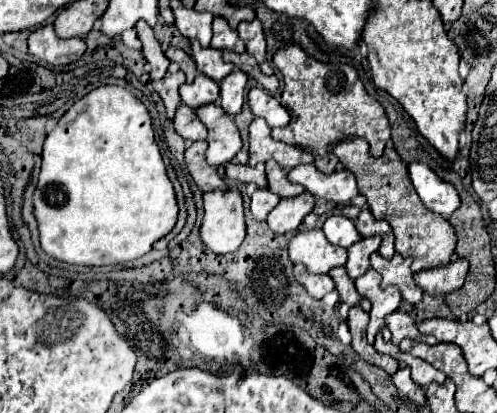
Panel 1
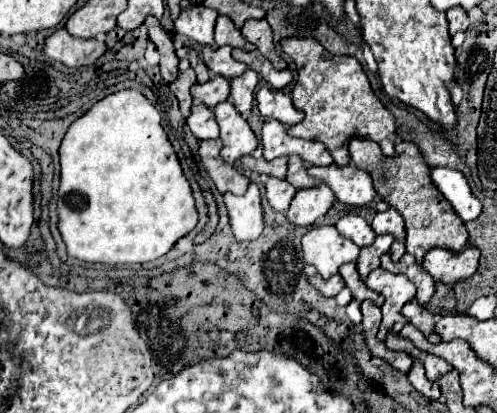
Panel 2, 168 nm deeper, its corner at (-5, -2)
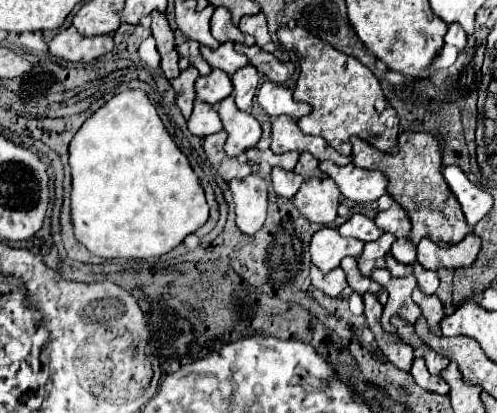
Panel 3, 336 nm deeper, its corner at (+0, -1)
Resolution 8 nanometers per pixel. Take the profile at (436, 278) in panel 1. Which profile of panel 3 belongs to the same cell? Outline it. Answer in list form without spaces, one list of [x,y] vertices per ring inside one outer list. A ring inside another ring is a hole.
[[[469,233],[461,243],[439,247],[437,243],[429,239],[421,239],[417,245],[417,261],[425,269],[457,269],[457,267],[469,267],[481,249],[481,239],[473,233]]]

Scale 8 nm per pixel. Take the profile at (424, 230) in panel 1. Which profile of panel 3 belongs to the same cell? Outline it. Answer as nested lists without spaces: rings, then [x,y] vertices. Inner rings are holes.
[[[405,131],[399,135],[399,151],[395,155],[383,153],[359,137],[351,137],[351,145],[353,145],[355,165],[363,169],[377,169],[389,179],[387,193],[409,213],[411,223],[413,223],[409,237],[415,245],[423,237],[429,237],[431,241],[439,245],[455,245],[469,233],[465,215],[453,191],[447,187],[447,181],[443,179],[441,145],[439,145],[437,135]]]

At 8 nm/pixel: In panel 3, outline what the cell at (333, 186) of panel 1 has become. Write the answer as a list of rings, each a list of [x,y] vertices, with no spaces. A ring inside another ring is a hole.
[[[323,161],[319,169],[339,185],[345,199],[351,199],[355,203],[377,201],[387,191],[389,181],[379,171],[361,169],[361,167],[355,167],[353,163],[339,167],[331,161]]]

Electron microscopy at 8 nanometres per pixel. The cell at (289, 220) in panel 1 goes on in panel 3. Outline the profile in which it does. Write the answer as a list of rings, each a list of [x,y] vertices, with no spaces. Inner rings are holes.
[[[315,177],[303,181],[299,193],[295,195],[295,207],[311,221],[329,225],[337,217],[341,191],[331,177]]]

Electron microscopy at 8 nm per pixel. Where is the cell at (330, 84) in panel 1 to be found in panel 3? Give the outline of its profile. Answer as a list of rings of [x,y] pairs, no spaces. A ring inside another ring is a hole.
[[[299,25],[279,27],[277,37],[285,49],[293,49],[299,57],[301,75],[297,79],[293,97],[313,107],[311,115],[297,121],[303,133],[323,137],[341,155],[349,155],[351,135],[365,139],[379,151],[385,151],[385,153],[397,151],[399,115],[387,103],[379,79],[361,61],[337,51],[327,41],[315,37],[313,33],[309,33]],[[395,115],[397,115],[397,133],[395,133]]]

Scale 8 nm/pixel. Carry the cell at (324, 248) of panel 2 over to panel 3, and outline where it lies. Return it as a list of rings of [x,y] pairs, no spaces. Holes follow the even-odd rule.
[[[323,227],[319,229],[313,239],[311,239],[311,261],[321,269],[321,271],[331,271],[337,269],[341,259],[351,255],[351,257],[359,257],[363,251],[363,241],[357,239],[347,239],[341,237],[337,229],[331,227]]]

